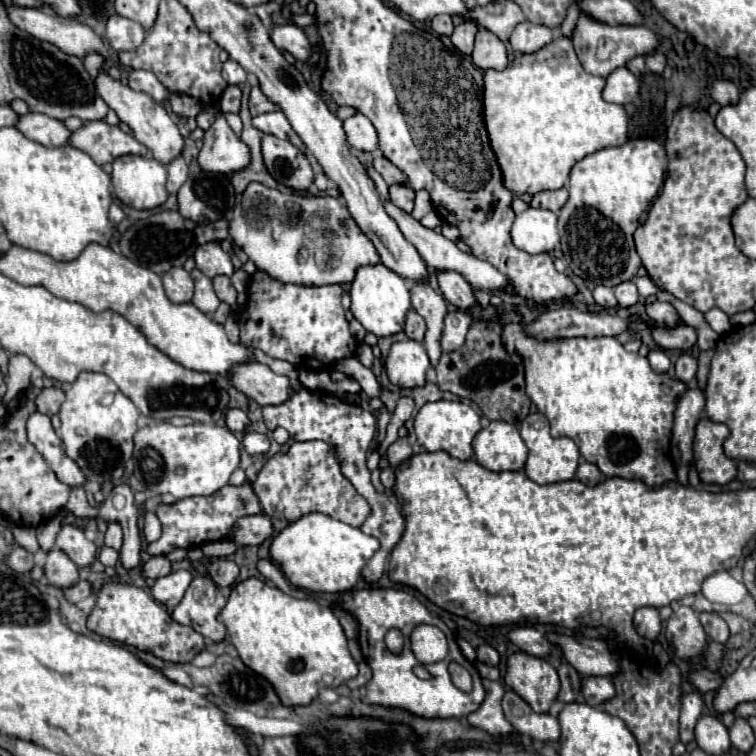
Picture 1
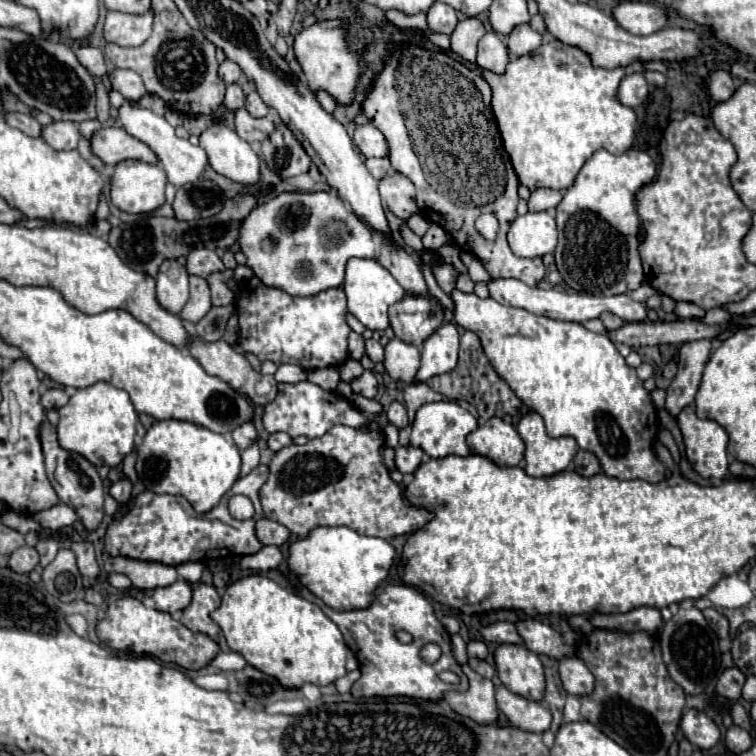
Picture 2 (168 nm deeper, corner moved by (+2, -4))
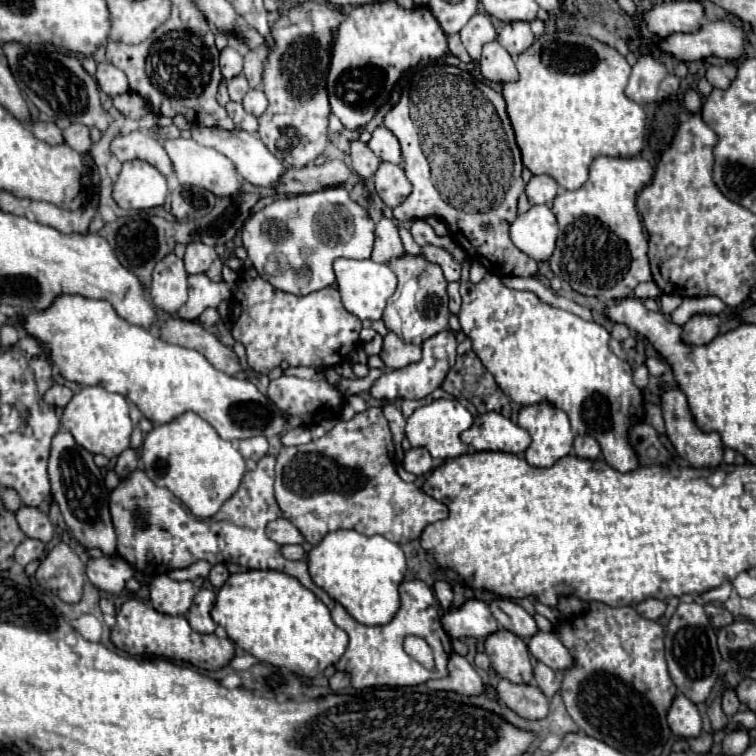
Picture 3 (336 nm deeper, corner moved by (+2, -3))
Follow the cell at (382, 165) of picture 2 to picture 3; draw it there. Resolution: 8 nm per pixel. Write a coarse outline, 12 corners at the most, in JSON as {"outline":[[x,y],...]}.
{"outline":[[361,140],[351,144],[351,166],[373,178],[381,160]]}

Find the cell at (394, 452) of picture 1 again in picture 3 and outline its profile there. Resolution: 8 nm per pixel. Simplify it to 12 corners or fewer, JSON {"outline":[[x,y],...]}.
{"outline":[[411,448],[403,468],[415,476],[433,470],[433,458],[425,448]]}

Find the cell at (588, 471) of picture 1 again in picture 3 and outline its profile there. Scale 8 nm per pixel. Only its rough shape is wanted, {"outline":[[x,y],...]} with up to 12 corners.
{"outline":[[575,436],[573,452],[583,460],[597,460],[599,444],[591,436]]}

